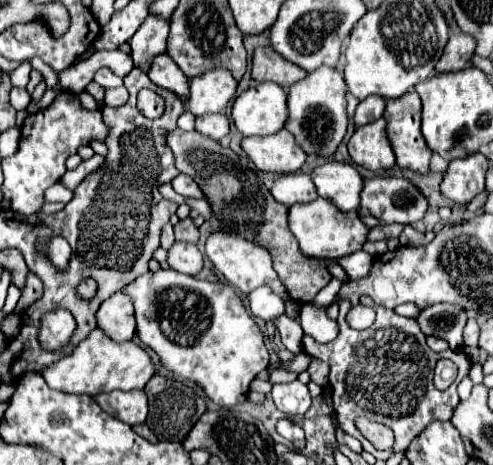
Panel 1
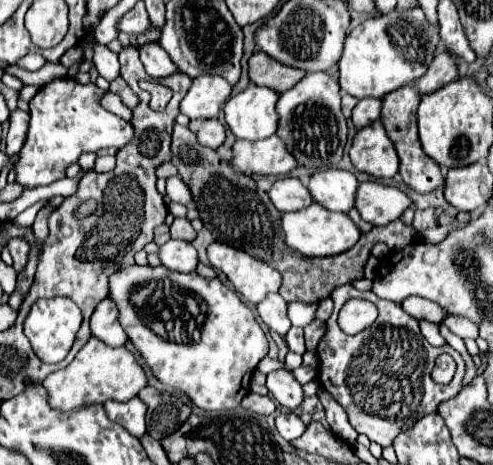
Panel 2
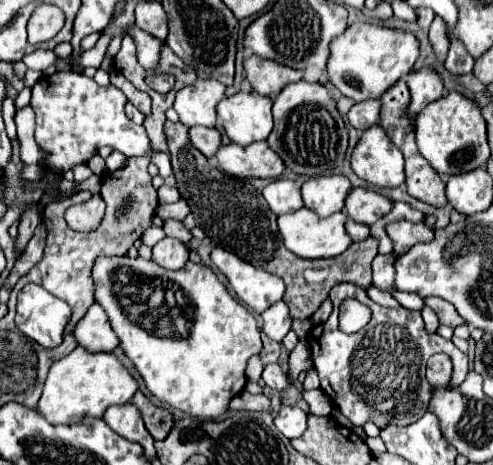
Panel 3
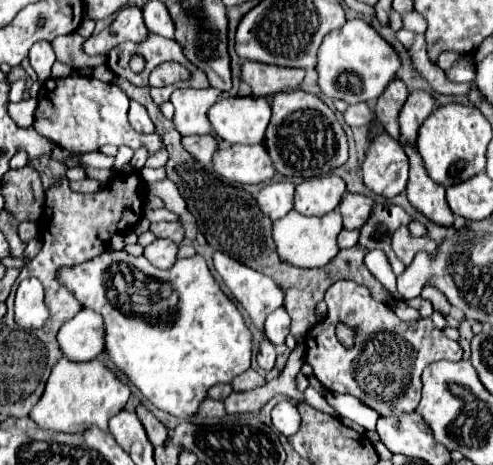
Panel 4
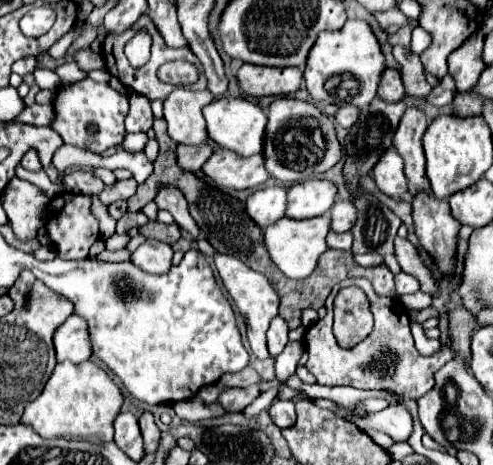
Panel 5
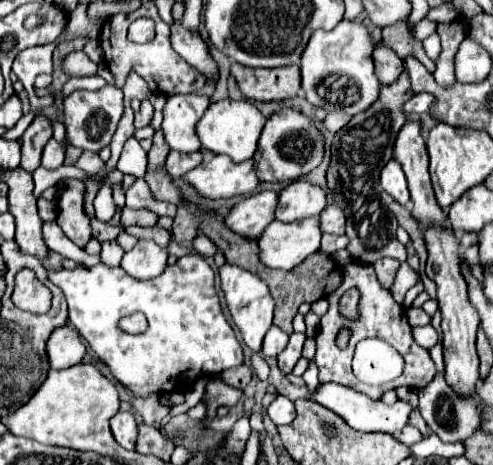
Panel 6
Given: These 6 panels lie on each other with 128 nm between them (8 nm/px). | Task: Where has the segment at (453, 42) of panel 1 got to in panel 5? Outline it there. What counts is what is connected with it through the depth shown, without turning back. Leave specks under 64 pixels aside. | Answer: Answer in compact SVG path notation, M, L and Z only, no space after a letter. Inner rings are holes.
M408 108L400 120L394 134L394 148L404 160L404 170L408 178L408 190L412 196L418 192L432 192L426 176L426 156L422 148L422 136L428 128L428 118L418 108Z

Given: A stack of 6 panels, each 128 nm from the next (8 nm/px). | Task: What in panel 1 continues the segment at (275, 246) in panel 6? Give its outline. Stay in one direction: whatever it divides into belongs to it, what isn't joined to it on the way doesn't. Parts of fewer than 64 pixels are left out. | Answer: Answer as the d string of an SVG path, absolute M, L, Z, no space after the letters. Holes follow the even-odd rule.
M316 198L312 204L294 204L288 208L288 228L298 240L304 256L310 258L342 258L362 248L368 228L358 218L358 210L340 212L330 200Z

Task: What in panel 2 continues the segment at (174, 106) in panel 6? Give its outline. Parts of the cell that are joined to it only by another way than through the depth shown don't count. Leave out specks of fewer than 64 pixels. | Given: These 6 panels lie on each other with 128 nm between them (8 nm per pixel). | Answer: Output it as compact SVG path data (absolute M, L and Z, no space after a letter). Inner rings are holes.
M198 76L192 80L190 90L180 102L180 112L190 120L218 118L220 108L230 96L232 86L220 76Z

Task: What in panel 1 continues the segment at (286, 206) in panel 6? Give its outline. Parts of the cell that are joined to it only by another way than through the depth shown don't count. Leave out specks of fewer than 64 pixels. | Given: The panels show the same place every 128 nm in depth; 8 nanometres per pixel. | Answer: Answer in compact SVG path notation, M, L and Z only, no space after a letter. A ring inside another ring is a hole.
M328 162L312 172L312 182L318 196L330 200L338 210L358 210L360 208L360 174L356 168L340 162Z

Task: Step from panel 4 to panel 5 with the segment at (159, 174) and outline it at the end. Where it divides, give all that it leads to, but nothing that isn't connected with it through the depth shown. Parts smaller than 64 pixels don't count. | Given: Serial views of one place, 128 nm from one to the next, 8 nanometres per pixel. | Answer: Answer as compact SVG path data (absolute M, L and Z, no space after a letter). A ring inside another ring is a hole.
M64 144L62 148L58 148L52 164L58 168L58 173L61 175L68 166L90 166L92 164L92 154L86 152L86 150ZM118 150L114 156L100 158L98 160L98 168L108 168L108 170L126 168L126 170L132 172L136 182L144 182L152 174L152 162L146 158L146 154L142 150L140 152Z

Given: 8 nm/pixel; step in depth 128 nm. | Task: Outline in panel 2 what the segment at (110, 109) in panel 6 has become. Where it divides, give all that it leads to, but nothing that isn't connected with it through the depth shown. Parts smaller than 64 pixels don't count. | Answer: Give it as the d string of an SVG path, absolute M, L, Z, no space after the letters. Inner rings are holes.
M70 76L58 78L38 90L30 100L30 130L20 150L20 162L14 166L16 182L24 188L36 188L66 178L66 168L76 164L86 152L100 148L124 148L134 140L134 126L106 110L100 102L106 90L94 82L80 84ZM178 176L166 178L166 194L174 202L180 202L180 204L190 204L192 202L192 194L188 192L188 186Z

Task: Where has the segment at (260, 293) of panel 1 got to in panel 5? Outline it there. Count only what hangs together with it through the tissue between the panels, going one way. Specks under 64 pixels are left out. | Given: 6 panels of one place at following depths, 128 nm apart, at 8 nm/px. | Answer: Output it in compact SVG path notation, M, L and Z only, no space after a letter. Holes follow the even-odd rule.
M276 316L268 328L268 352L270 352L270 356L272 358L278 356L284 350L286 342L288 342L288 326L280 316Z

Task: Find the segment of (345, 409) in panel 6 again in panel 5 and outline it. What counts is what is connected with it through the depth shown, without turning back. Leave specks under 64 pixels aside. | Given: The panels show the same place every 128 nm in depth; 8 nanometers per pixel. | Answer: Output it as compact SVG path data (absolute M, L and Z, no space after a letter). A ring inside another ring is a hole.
M390 404L388 408L370 414L360 414L358 410L348 408L348 414L352 416L352 424L356 428L360 430L374 428L378 432L392 436L396 442L404 442L412 434L412 416L400 404Z

